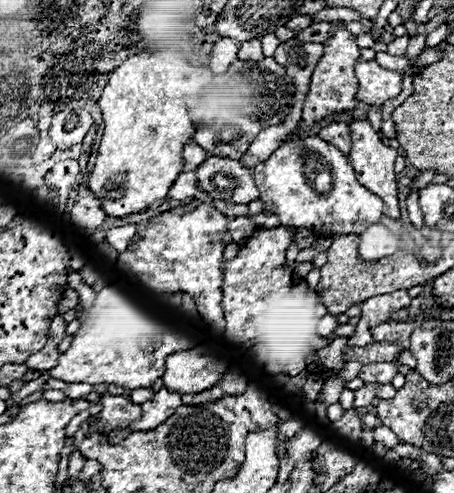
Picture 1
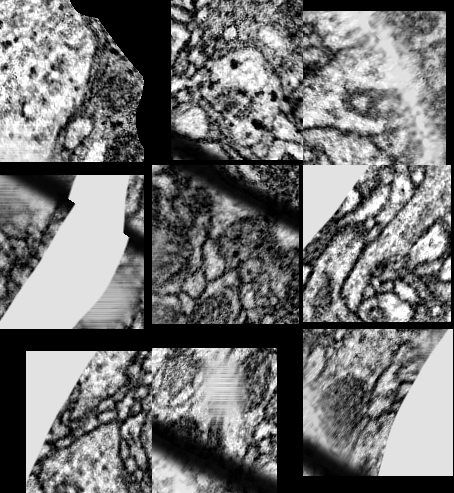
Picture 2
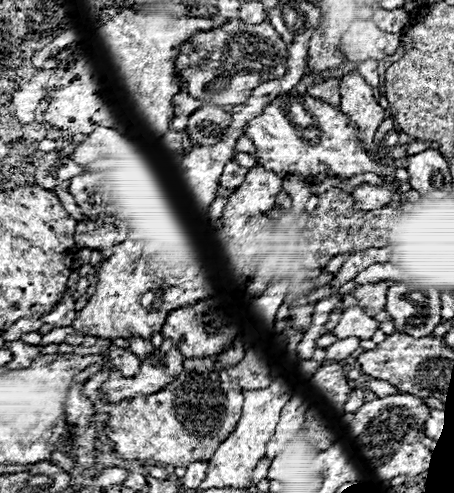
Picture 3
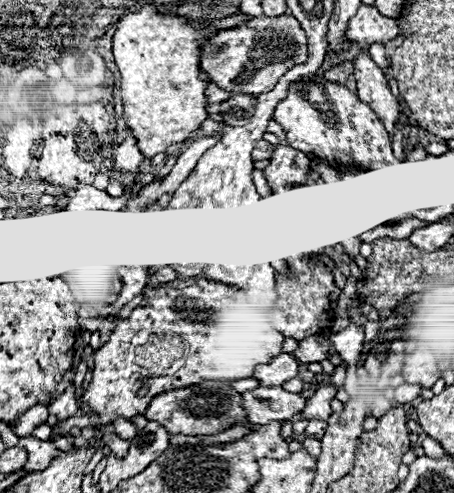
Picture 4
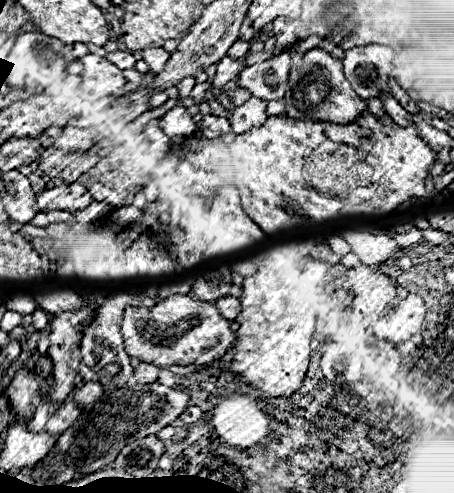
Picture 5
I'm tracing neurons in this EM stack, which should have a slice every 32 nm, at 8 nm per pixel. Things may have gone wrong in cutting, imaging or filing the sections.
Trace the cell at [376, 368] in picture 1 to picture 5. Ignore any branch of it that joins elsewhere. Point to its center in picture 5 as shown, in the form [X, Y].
[102, 78]

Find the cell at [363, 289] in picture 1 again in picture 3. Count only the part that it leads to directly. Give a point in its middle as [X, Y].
[334, 228]

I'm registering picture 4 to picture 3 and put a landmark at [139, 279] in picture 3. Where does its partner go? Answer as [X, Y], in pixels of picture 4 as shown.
[129, 367]

